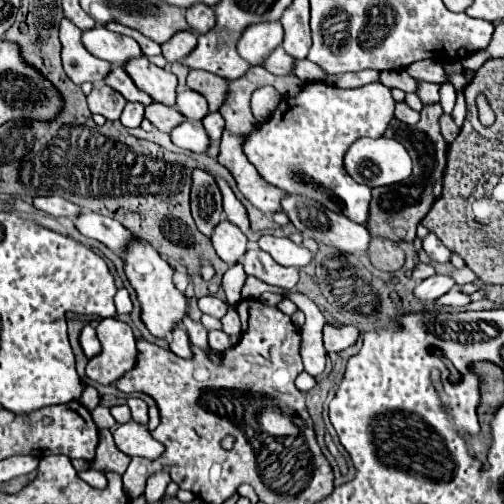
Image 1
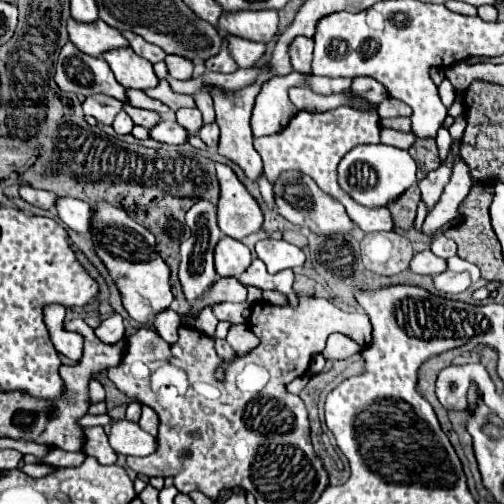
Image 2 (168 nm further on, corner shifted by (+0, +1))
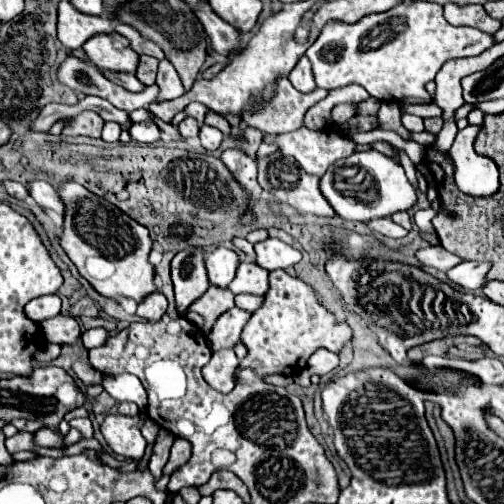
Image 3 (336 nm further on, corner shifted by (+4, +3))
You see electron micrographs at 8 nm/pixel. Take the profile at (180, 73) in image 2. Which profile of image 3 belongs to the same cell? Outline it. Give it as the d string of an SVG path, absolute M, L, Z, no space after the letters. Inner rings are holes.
M162 60L162 62L160 62L156 84L158 84L158 88L160 88L160 94L158 94L156 102L174 100L174 98L178 98L178 96L184 94L182 80L180 80L178 72L174 70L174 66L172 66L168 60Z

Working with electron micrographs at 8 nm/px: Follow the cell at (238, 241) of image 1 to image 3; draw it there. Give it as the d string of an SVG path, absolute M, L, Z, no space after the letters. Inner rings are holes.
M218 246L206 256L204 266L206 266L208 280L212 286L228 288L228 284L232 282L232 278L236 274L238 254L226 246Z

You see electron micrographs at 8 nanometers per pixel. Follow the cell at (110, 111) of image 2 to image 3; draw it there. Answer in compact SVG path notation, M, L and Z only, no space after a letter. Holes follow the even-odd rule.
M86 110L78 116L74 116L68 124L68 130L62 132L64 136L90 136L90 138L100 138L104 120L98 118L98 114L94 114L92 110Z

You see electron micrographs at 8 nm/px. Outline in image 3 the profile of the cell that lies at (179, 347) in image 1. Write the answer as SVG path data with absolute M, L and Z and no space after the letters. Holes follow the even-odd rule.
M154 292L154 294L148 294L140 304L138 304L138 310L136 314L150 320L150 322L156 322L162 318L162 314L166 312L166 298L162 292Z

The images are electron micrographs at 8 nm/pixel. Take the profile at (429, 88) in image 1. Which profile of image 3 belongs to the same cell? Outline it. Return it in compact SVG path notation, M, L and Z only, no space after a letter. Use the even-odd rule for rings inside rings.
M434 2L398 4L388 12L364 16L356 24L330 22L318 40L306 50L318 88L332 90L348 84L364 86L380 102L394 102L408 96L430 100L424 84L434 80L444 62L452 58L478 56L490 48L492 36L478 28L452 26Z

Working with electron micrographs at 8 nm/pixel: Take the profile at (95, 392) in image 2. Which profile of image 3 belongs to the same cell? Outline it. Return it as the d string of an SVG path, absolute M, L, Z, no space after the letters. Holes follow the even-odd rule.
M74 362L72 364L72 372L76 374L78 380L82 380L86 386L88 384L100 384L102 382L102 374L98 370L94 370L90 364L86 362Z

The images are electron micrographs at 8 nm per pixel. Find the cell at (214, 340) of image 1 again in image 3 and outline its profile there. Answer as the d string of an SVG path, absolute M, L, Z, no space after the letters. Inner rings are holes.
M220 350L212 354L212 360L202 368L204 380L218 392L230 392L236 382L238 358L234 350Z

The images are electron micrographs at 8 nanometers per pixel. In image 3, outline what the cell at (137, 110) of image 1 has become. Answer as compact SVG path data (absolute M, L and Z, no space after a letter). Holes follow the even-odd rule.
M106 122L102 130L102 140L104 142L118 142L120 138L120 126L116 122Z

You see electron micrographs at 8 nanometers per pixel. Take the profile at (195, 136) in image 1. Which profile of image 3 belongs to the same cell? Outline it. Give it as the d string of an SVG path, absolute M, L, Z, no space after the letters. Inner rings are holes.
M154 122L132 124L132 126L128 128L128 132L130 132L130 136L132 136L136 142L140 142L140 144L152 144L152 142L156 142L156 140L160 138L160 130L158 130L158 126L156 126Z

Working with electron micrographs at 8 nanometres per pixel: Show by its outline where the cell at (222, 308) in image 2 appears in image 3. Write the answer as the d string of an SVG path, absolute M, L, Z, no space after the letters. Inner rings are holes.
M230 308L228 312L224 312L218 322L214 324L212 332L208 334L208 346L212 352L218 350L226 350L226 348L234 348L240 342L240 332L246 324L246 320L250 318L250 312L240 310L240 308Z

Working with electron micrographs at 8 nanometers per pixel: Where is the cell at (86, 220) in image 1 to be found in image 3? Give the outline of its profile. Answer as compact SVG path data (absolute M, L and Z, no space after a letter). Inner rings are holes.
M32 180L28 184L28 194L32 196L32 200L42 206L42 208L50 208L58 214L64 214L64 204L58 198L56 188L52 188L46 180Z

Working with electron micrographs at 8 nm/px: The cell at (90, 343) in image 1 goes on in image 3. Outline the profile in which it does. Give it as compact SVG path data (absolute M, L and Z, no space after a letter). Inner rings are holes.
M56 294L52 296L40 296L40 298L34 298L32 302L28 302L24 306L24 314L34 320L34 322L40 322L44 318L52 318L56 316L61 310L62 301Z

